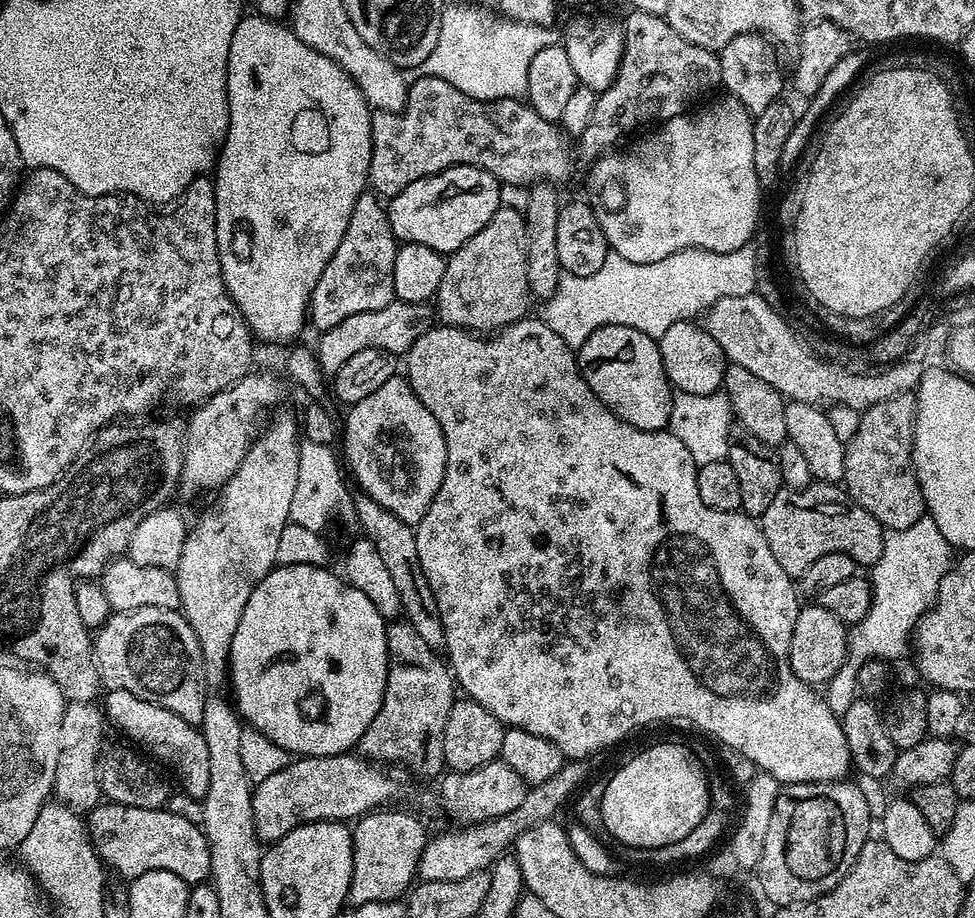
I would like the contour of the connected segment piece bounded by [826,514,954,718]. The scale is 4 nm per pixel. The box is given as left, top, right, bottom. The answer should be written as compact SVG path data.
M930 515L918 518L918 522L914 522L914 526L906 526L906 530L885 531L882 558L878 558L878 562L870 568L872 605L862 622L851 625L848 656L838 674L834 674L834 678L830 678L826 685L826 699L833 714L841 718L844 716L858 688L856 674L865 662L893 662L909 655L916 623L936 601L938 586L953 563L954 549L946 542L946 538L942 538L938 522L934 522Z

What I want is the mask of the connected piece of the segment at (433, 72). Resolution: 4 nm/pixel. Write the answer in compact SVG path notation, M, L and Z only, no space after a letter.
M452 2L445 3L444 9L442 10L442 22L438 26L438 42L434 42L434 50L430 50L430 54L426 57L421 64L414 70L416 76L429 76L430 78L442 78L442 82L450 82L450 86L454 86L454 90L462 90L462 94L466 94L470 98L478 98L479 100L519 100L521 98L527 97L528 94L528 75L530 74L530 58L534 58L534 54L538 54L538 50L546 50L546 46L551 44L561 43L562 36L559 31L555 32L555 27L549 26L547 24L527 24L521 20L509 20L503 18L502 16L496 14L494 15L491 11L488 11L482 6L477 6L475 8L472 4L452 4Z

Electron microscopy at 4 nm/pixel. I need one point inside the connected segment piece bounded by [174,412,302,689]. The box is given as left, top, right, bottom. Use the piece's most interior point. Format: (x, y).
(230, 550)

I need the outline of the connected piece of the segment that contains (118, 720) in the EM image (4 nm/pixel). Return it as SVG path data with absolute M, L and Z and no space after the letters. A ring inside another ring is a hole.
M111 690L107 695L103 697L105 700L104 704L102 703L107 723L117 724L133 740L131 741L133 745L141 744L136 746L143 749L149 757L157 756L152 758L159 761L169 773L172 771L176 775L176 780L180 783L179 791L183 795L203 801L206 790L210 786L210 770L203 743L192 744L193 725L177 720L174 713L162 706L139 700L137 696L130 694L130 690Z

